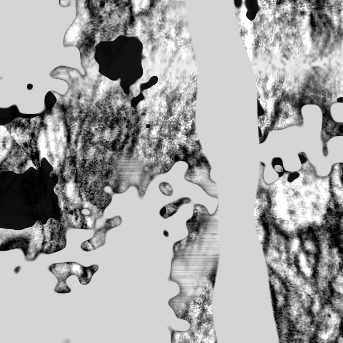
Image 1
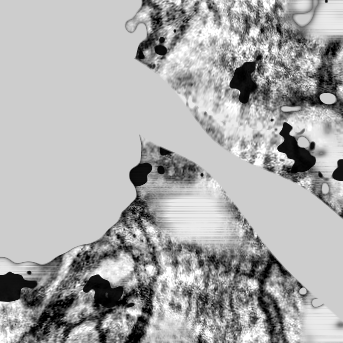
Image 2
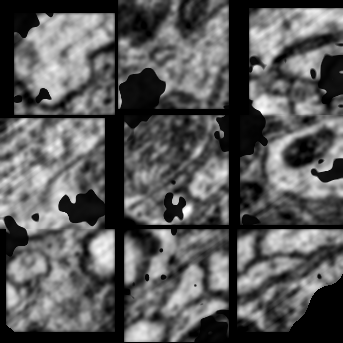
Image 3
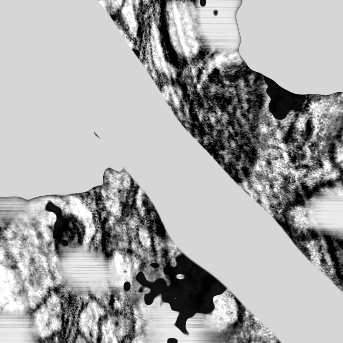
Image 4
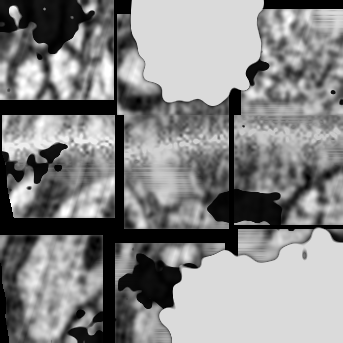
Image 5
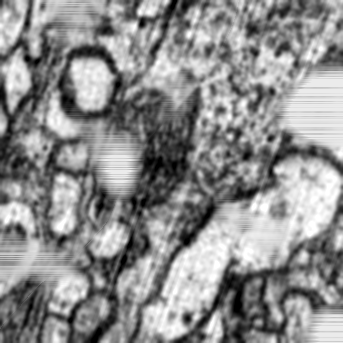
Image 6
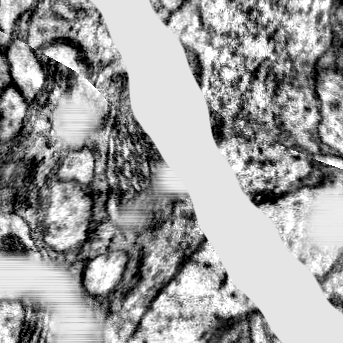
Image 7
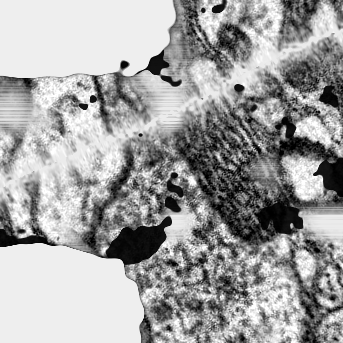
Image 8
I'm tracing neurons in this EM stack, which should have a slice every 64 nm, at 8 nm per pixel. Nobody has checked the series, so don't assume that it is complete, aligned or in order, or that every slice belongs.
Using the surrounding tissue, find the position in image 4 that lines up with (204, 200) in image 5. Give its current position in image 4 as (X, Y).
(146, 227)

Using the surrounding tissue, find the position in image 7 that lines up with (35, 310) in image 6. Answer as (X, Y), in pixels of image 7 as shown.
(33, 342)

